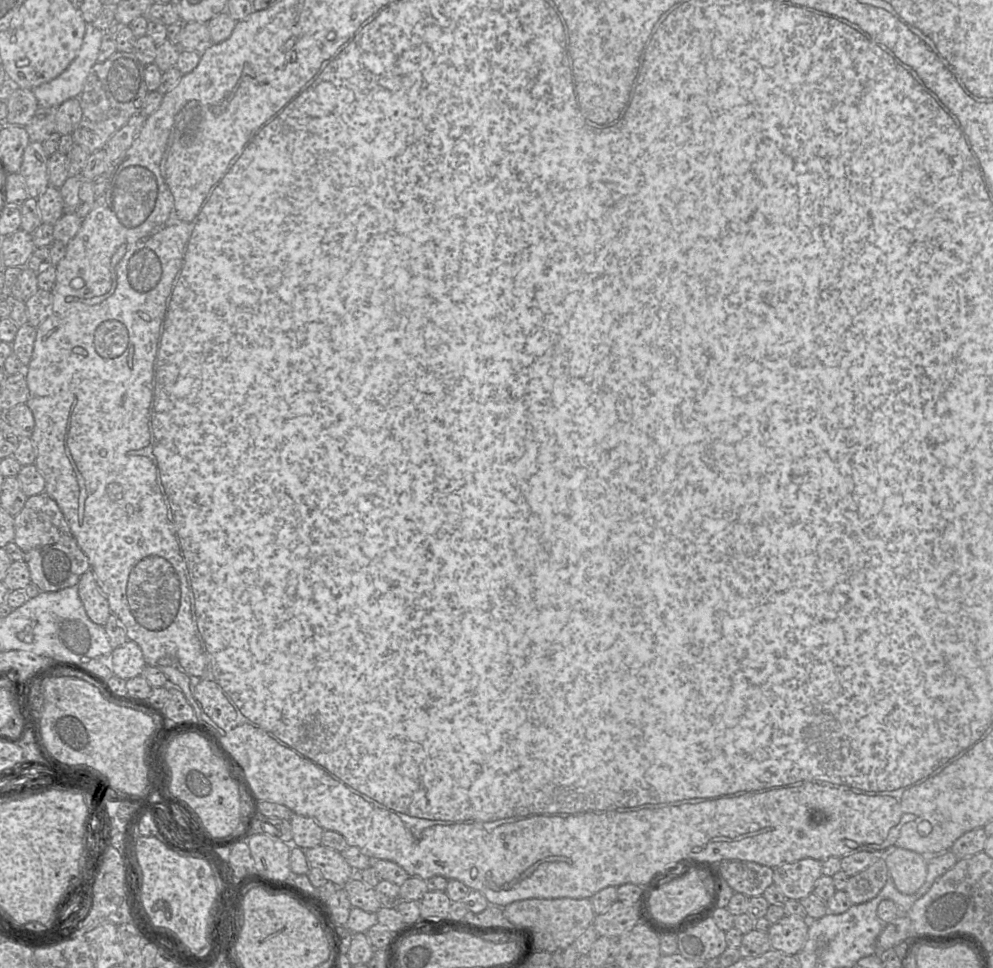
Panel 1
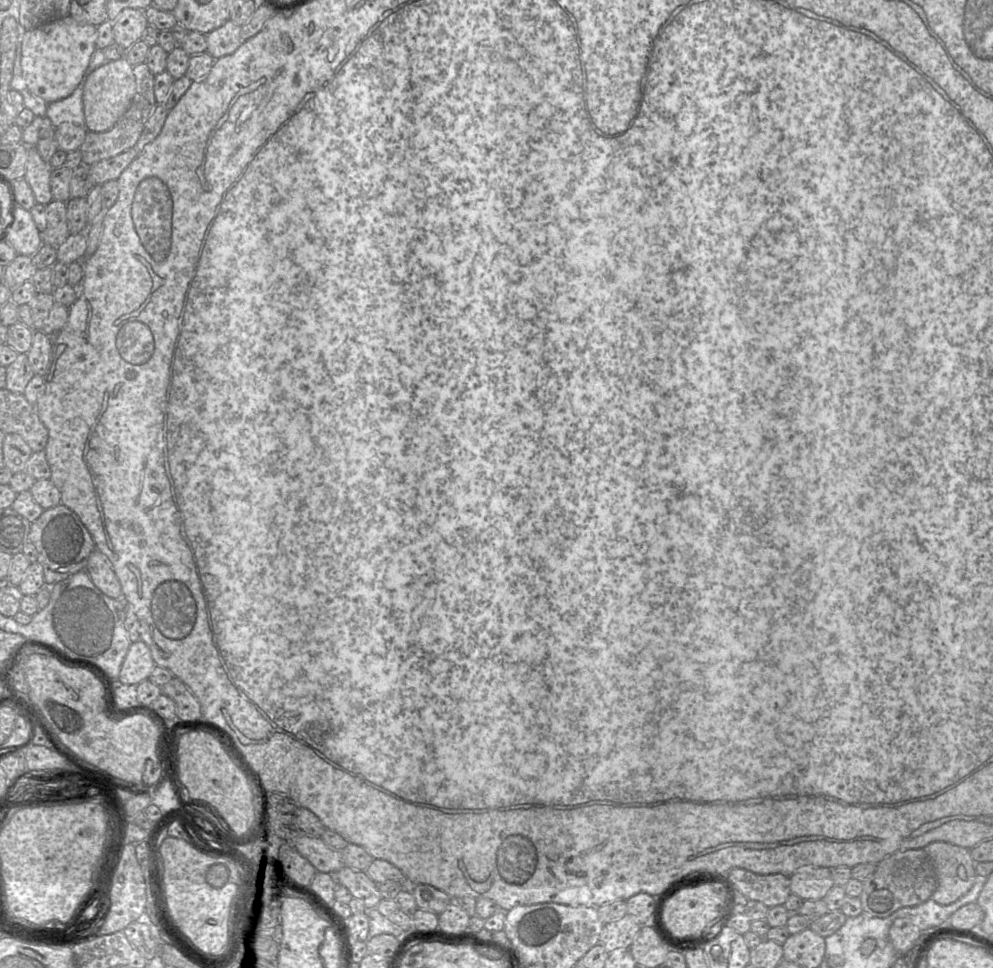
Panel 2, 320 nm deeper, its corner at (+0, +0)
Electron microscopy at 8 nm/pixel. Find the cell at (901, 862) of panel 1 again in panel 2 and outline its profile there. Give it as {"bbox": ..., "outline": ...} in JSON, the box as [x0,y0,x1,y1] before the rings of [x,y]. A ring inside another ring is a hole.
{"bbox":[923,842,976,905],"outline":[[[932,842],[923,849],[937,878],[932,900],[941,905],[949,905],[970,890],[976,878],[975,861],[970,849],[947,842]]]}

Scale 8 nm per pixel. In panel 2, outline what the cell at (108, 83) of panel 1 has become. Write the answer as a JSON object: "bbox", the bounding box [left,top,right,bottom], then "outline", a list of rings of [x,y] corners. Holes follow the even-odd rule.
{"bbox":[79,62,157,166],"outline":[[[146,62],[133,66],[136,79],[136,93],[130,107],[122,118],[108,131],[88,131],[84,142],[79,148],[82,155],[82,163],[91,166],[99,161],[114,157],[126,150],[133,148],[139,140],[144,126],[157,106],[154,94],[155,75],[150,71]]]}

